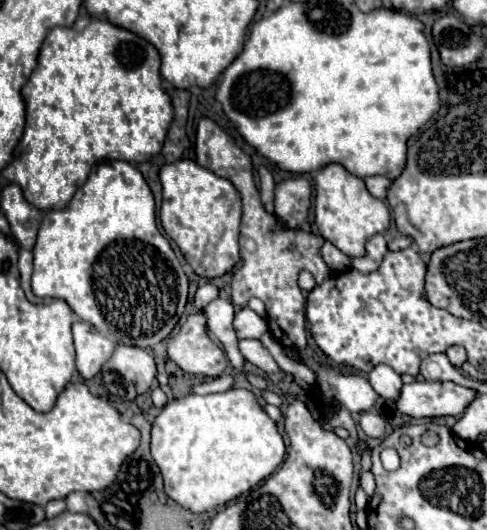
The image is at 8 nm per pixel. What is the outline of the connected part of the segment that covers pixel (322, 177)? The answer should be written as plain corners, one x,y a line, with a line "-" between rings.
338,163
324,165
316,177
316,201
314,201
314,221
318,225
320,235
338,247
348,257
364,255
364,243
368,237
376,233
384,233
390,225
390,213
384,201
372,197
364,185
364,181
352,173
348,173

